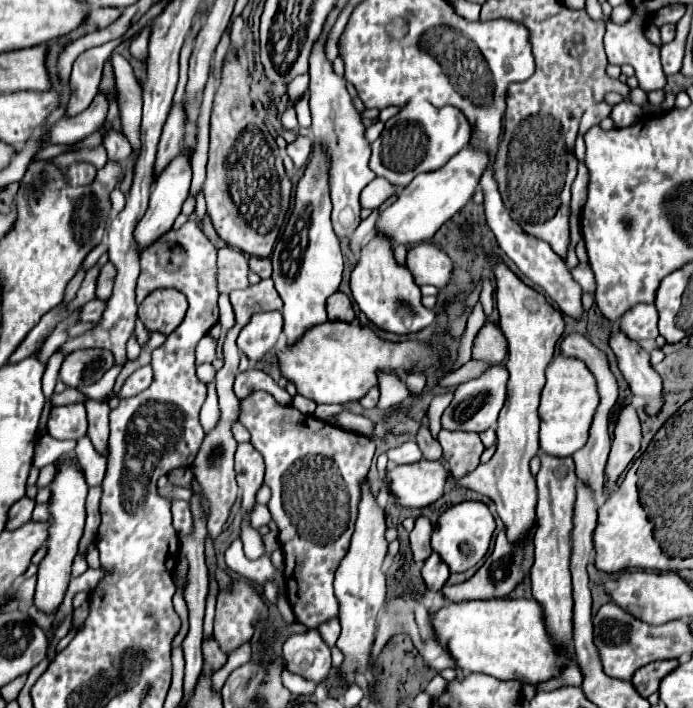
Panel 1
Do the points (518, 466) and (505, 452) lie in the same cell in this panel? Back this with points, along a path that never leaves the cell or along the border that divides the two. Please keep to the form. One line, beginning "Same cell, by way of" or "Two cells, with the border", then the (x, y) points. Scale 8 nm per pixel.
Same cell, by way of (513, 460)

